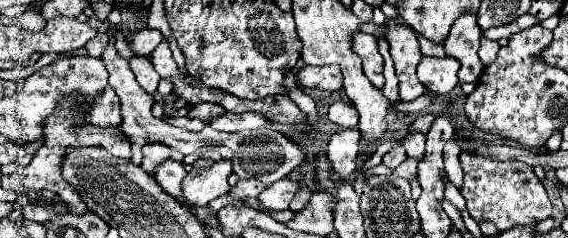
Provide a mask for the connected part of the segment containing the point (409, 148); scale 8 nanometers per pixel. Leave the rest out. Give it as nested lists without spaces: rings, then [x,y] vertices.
[[[406,134],[404,138],[404,148],[406,148],[406,154],[408,158],[414,158],[414,160],[424,160],[426,156],[426,150],[424,150],[424,134]]]

